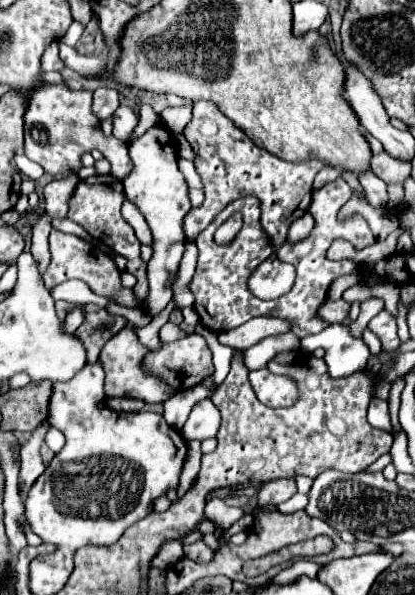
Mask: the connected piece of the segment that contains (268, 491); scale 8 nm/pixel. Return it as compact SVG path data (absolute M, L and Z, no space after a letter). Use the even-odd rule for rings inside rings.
M279 478L279 480L271 480L267 484L263 484L261 492L259 492L259 504L281 504L285 500L289 500L293 494L297 492L295 480L293 478Z

